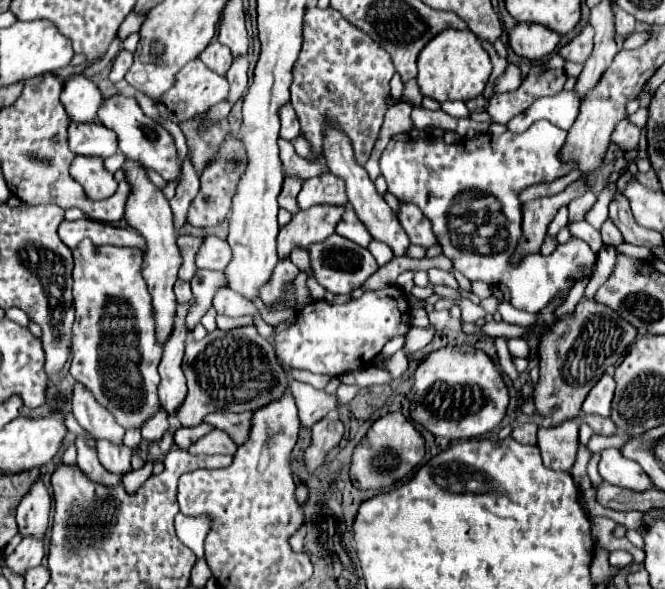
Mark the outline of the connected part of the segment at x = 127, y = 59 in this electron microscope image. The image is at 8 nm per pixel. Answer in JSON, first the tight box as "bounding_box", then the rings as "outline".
{"bounding_box":[110,48,134,82],"outline":[[[122,48],[122,50],[118,52],[118,56],[114,58],[114,62],[112,62],[110,80],[112,80],[112,82],[118,82],[118,80],[122,80],[122,78],[124,78],[124,74],[128,72],[128,68],[132,66],[132,60],[134,60],[134,54]]]}

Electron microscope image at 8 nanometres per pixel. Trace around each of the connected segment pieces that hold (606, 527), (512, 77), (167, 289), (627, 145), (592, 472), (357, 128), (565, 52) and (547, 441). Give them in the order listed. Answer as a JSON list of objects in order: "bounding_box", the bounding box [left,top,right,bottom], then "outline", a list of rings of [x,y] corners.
[{"bounding_box":[592,516,644,564],"outline":[[[592,516],[592,536],[596,540],[598,546],[606,548],[606,550],[626,550],[634,556],[634,562],[642,564],[644,562],[644,550],[636,548],[634,544],[628,542],[628,538],[614,538],[612,530],[616,526],[614,520],[604,518],[604,516]]]},{"bounding_box":[496,64,522,92],"outline":[[[510,64],[510,66],[508,66],[508,70],[506,70],[506,74],[504,74],[504,76],[500,76],[500,78],[496,80],[496,92],[516,90],[516,86],[520,86],[520,82],[522,82],[520,70],[518,70],[514,64]]]},{"bounding_box":[124,160,182,346],"outline":[[[126,160],[124,170],[126,170],[128,182],[132,182],[132,198],[128,198],[124,218],[146,240],[146,250],[142,252],[142,276],[148,284],[148,292],[152,296],[152,314],[154,314],[154,322],[156,322],[156,342],[160,346],[164,346],[166,340],[172,334],[172,328],[174,328],[176,298],[174,298],[172,286],[178,280],[176,274],[178,274],[178,268],[180,268],[180,262],[182,262],[182,258],[178,254],[178,246],[176,246],[176,232],[174,232],[174,226],[172,226],[172,210],[170,210],[168,200],[164,198],[162,190],[156,188],[146,178],[144,166],[140,162]]]},{"bounding_box":[612,118,640,150],"outline":[[[628,118],[620,120],[614,134],[612,134],[612,140],[616,144],[620,144],[624,150],[632,150],[638,144],[638,138],[640,138],[640,128],[634,126]]]},{"bounding_box":[588,454,602,488],"outline":[[[594,454],[592,460],[590,460],[590,464],[588,464],[588,476],[590,476],[594,488],[598,488],[600,482],[602,482],[602,478],[600,478],[600,474],[598,474],[598,460],[600,460],[600,454]]]},{"bounding_box":[290,6,396,166],"outline":[[[306,6],[302,36],[304,42],[292,70],[294,82],[290,88],[290,104],[296,110],[302,134],[310,142],[312,152],[322,154],[324,128],[338,126],[352,142],[354,160],[364,166],[388,110],[384,100],[390,92],[390,78],[396,72],[390,54],[366,32],[346,22],[346,18],[342,18],[342,14],[332,6]]]},{"bounding_box":[560,24,594,62],"outline":[[[586,24],[576,38],[572,38],[566,46],[560,48],[560,54],[572,62],[586,62],[588,56],[592,54],[592,46],[594,46],[594,28],[592,24]]]},{"bounding_box":[538,420,578,472],"outline":[[[566,420],[554,428],[540,428],[538,448],[542,452],[544,466],[570,472],[578,450],[578,422]]]}]

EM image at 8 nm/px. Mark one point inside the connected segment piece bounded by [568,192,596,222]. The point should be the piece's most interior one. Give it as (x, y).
(578, 207)

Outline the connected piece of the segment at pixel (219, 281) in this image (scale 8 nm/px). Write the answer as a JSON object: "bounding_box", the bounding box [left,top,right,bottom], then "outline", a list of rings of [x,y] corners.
{"bounding_box":[186,270,228,334],"outline":[[[196,270],[190,286],[192,286],[192,300],[190,310],[186,314],[186,328],[192,334],[196,324],[200,324],[200,318],[210,310],[214,294],[228,284],[226,274],[222,270]]]}

